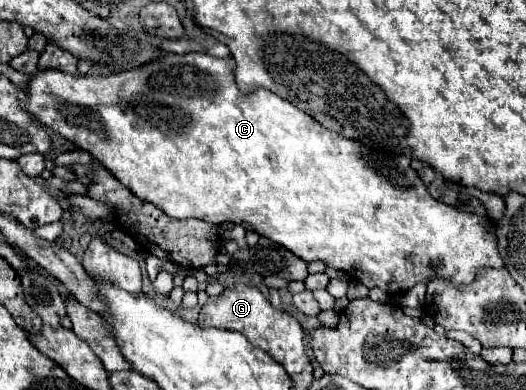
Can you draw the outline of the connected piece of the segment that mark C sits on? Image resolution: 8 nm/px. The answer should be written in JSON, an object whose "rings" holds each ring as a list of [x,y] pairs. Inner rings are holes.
{"rings":[[[189,52],[189,54],[165,54],[157,60],[151,60],[143,66],[111,72],[107,76],[71,76],[61,70],[41,70],[31,74],[27,86],[27,106],[25,110],[37,118],[41,124],[51,128],[53,132],[61,134],[81,150],[89,152],[93,158],[97,158],[123,186],[127,186],[133,194],[143,198],[145,202],[155,204],[165,214],[173,218],[199,218],[211,224],[221,222],[235,222],[245,226],[245,230],[253,230],[261,236],[267,236],[269,240],[285,246],[287,250],[295,252],[305,262],[323,260],[327,266],[333,266],[337,270],[345,270],[353,280],[361,280],[367,288],[379,286],[387,294],[405,292],[413,288],[417,282],[431,280],[435,276],[439,278],[453,278],[459,272],[459,284],[469,284],[473,280],[473,274],[477,272],[477,266],[503,266],[503,260],[497,250],[497,238],[495,230],[491,226],[489,218],[481,218],[471,212],[457,210],[453,206],[441,204],[427,192],[427,186],[419,178],[419,174],[411,168],[409,156],[391,156],[383,152],[375,152],[355,140],[349,140],[337,132],[331,132],[323,128],[315,118],[295,108],[291,102],[283,100],[281,96],[273,94],[267,88],[257,88],[251,94],[243,94],[235,86],[233,78],[233,62],[231,58],[215,58],[205,52]]]}

